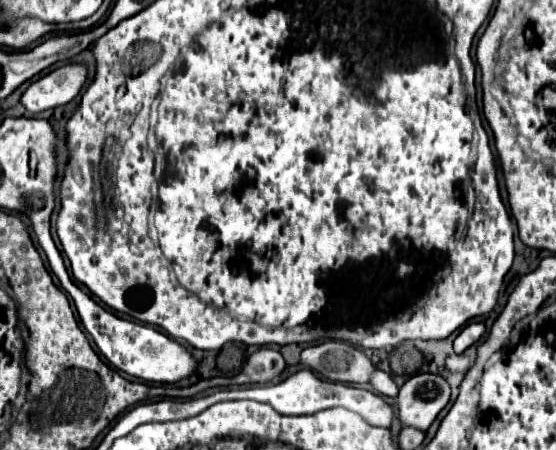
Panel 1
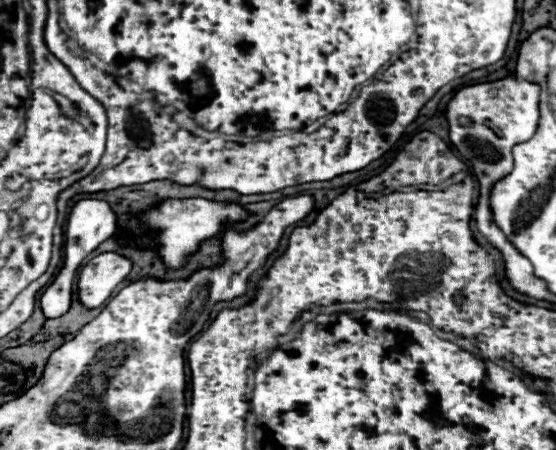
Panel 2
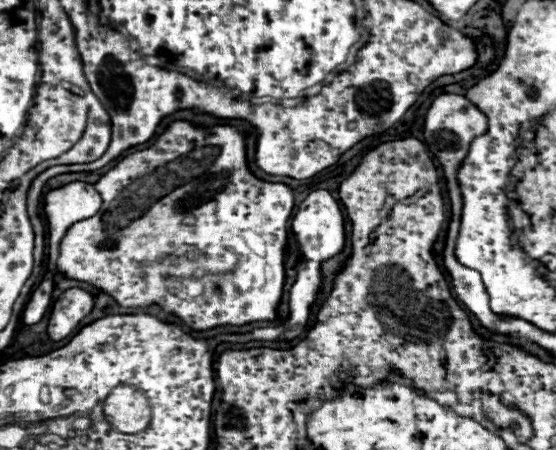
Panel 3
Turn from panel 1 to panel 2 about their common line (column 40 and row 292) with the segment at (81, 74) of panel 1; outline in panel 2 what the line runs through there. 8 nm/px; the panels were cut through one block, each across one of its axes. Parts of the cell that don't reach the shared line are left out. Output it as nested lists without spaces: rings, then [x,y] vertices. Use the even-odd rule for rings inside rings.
[[[106,252],[92,258],[78,276],[78,300],[88,310],[102,306],[112,290],[128,276],[132,262],[120,254]]]

